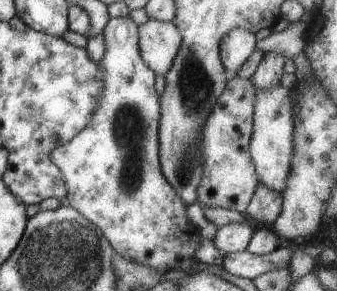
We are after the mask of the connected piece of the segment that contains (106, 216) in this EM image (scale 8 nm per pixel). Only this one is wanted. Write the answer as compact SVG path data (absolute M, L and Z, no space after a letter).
M120 16L117 18L110 18L107 24L101 31L104 41L104 54L99 60L99 71L101 71L101 93L93 105L93 111L89 115L89 121L87 125L79 131L70 141L59 145L57 149L54 149L49 154L49 161L53 161L55 166L61 171L65 183L65 197L69 202L69 206L73 207L83 219L87 219L89 223L95 225L97 229L101 230L105 239L114 253L119 253L121 257L125 259L131 259L136 263L141 263L145 267L149 267L151 271L157 271L157 273L163 273L164 275L176 274L180 272L180 268L187 268L192 261L197 261L194 258L195 249L199 247L200 236L198 230L189 223L189 219L185 217L187 207L185 203L181 203L181 199L177 197L177 193L171 189L167 184L167 181L163 179L161 171L159 171L159 151L157 143L157 133L160 119L159 99L154 89L154 74L151 69L146 68L145 63L140 59L139 51L137 49L137 25L129 19L128 16Z

